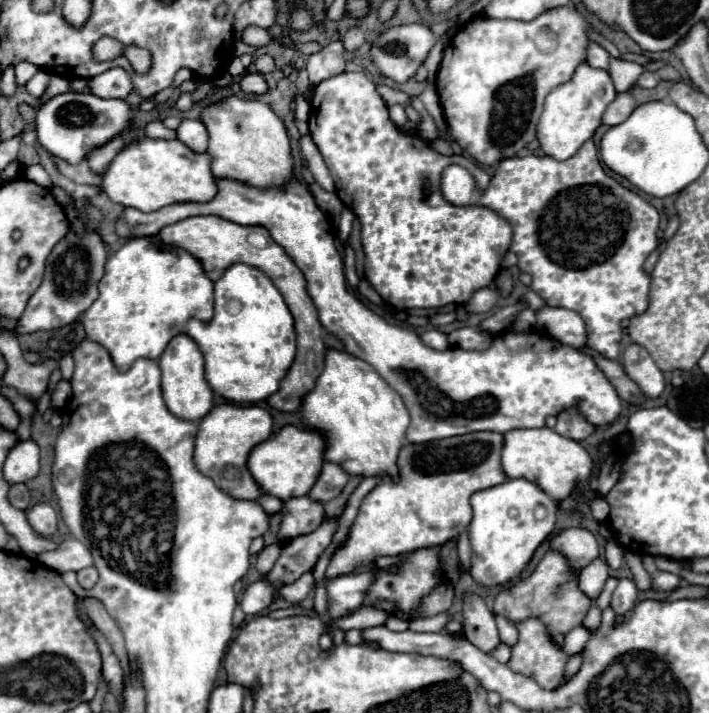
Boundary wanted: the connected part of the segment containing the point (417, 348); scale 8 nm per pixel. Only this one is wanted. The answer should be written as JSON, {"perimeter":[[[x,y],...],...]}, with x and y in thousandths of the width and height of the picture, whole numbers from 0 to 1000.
{"perimeter":[[[307,251],[307,271],[293,285],[245,285],[214,299],[200,299],[195,293],[178,290],[164,310],[164,327],[169,332],[214,332],[234,316],[243,316],[271,302],[307,302],[336,316],[367,316],[381,324],[384,335],[401,346],[401,352],[429,383],[434,411],[449,433],[454,459],[485,481],[488,495],[496,495],[496,501],[508,501],[511,506],[519,506],[519,512],[525,512],[525,518],[530,518],[530,523],[536,523],[536,529],[542,529],[542,534],[553,546],[559,546],[559,551],[564,551],[578,579],[578,599],[573,607],[575,621],[604,621],[612,616],[629,616],[669,604],[717,607],[717,602],[762,602],[770,596],[773,582],[787,582],[793,574],[807,568],[815,568],[818,579],[824,579],[829,590],[838,596],[863,593],[874,582],[874,557],[869,554],[858,532],[849,526],[849,520],[841,515],[838,504],[818,495],[810,487],[790,484],[784,475],[767,467],[739,470],[711,464],[697,475],[694,487],[685,492],[654,492],[643,487],[615,492],[598,484],[584,461],[553,456],[528,436],[522,436],[508,419],[502,419],[491,408],[485,366],[471,341],[471,318],[465,307],[449,293],[437,268],[420,251],[415,251],[403,265],[384,262],[375,268],[350,262],[336,254]]]}

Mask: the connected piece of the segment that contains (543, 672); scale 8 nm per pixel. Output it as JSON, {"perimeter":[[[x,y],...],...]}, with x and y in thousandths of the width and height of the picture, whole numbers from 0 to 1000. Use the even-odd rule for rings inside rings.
{"perimeter":[[[742,868],[736,874],[728,874],[728,879],[733,885],[733,893],[731,893],[731,902],[722,907],[722,924],[719,924],[717,935],[728,944],[750,950],[767,966],[784,966],[795,952],[795,933],[801,927],[801,919],[779,902],[764,871]]]}

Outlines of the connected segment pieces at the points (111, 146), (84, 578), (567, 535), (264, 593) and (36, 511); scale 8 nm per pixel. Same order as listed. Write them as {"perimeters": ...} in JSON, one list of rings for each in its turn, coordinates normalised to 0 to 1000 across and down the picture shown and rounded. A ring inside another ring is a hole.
{"perimeters":[[[[166,189],[164,195],[158,195],[155,201],[150,201],[147,206],[133,209],[124,217],[124,231],[135,245],[147,245],[147,240],[152,237],[152,231],[158,229],[158,223],[175,209],[175,189]]],[[[121,795],[121,798],[113,798],[110,804],[110,818],[118,823],[118,826],[130,826],[138,815],[138,801],[133,795]]],[[[798,742],[779,753],[776,767],[790,773],[812,798],[824,798],[843,781],[843,762],[827,742]]],[[[361,815],[344,826],[339,851],[347,863],[364,863],[375,857],[384,849],[384,843],[386,843],[384,820],[375,815]]],[[[68,705],[48,708],[45,714],[37,717],[37,725],[39,725],[45,742],[54,750],[71,753],[71,750],[79,750],[82,748],[82,722],[79,722],[76,711],[71,711]]]]}

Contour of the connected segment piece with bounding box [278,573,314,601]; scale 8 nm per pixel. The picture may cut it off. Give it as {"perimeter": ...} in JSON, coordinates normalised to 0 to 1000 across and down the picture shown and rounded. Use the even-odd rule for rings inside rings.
{"perimeter":[[[429,804],[420,815],[395,823],[395,826],[392,826],[392,835],[398,835],[403,843],[426,843],[426,840],[432,837],[432,832],[437,829],[440,818],[443,818],[440,804]]]}

